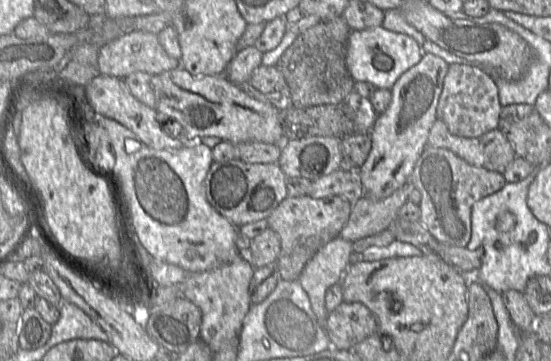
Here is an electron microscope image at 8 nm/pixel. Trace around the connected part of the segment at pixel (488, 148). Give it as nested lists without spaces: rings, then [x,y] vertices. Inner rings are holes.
[[[439,119],[430,129],[427,146],[448,149],[470,165],[501,174],[517,157],[507,138],[498,129],[479,137],[460,137],[450,133],[447,125]]]

